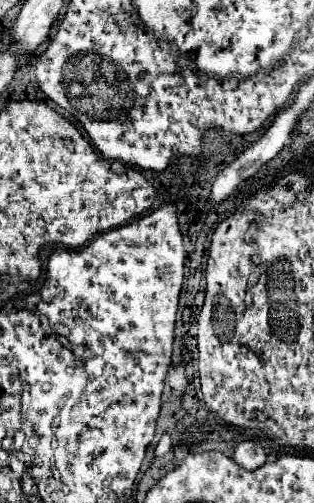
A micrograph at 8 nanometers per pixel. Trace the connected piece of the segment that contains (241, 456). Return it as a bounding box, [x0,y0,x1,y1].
[233,441,265,471]

